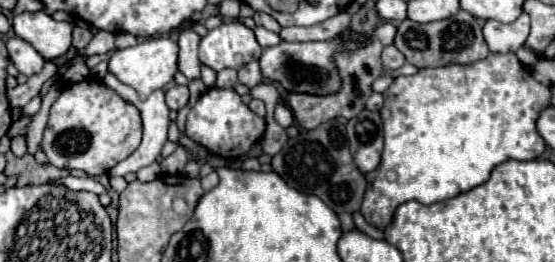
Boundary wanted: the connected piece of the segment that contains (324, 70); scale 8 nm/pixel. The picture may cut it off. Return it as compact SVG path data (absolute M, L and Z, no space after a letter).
M339 40L331 42L279 42L277 46L265 48L259 64L261 72L267 80L279 82L287 92L309 92L309 94L331 94L339 90L339 74L335 74L335 66L331 66L331 54L335 50L353 50L357 44L343 44Z

